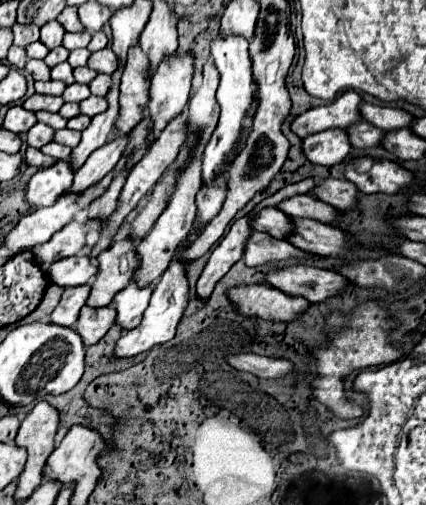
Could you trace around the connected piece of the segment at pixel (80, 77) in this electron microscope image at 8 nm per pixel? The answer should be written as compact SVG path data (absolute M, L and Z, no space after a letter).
M77 67L73 75L75 75L75 81L77 81L77 83L87 83L87 85L89 85L99 73L93 71L93 69L89 69L89 67Z

